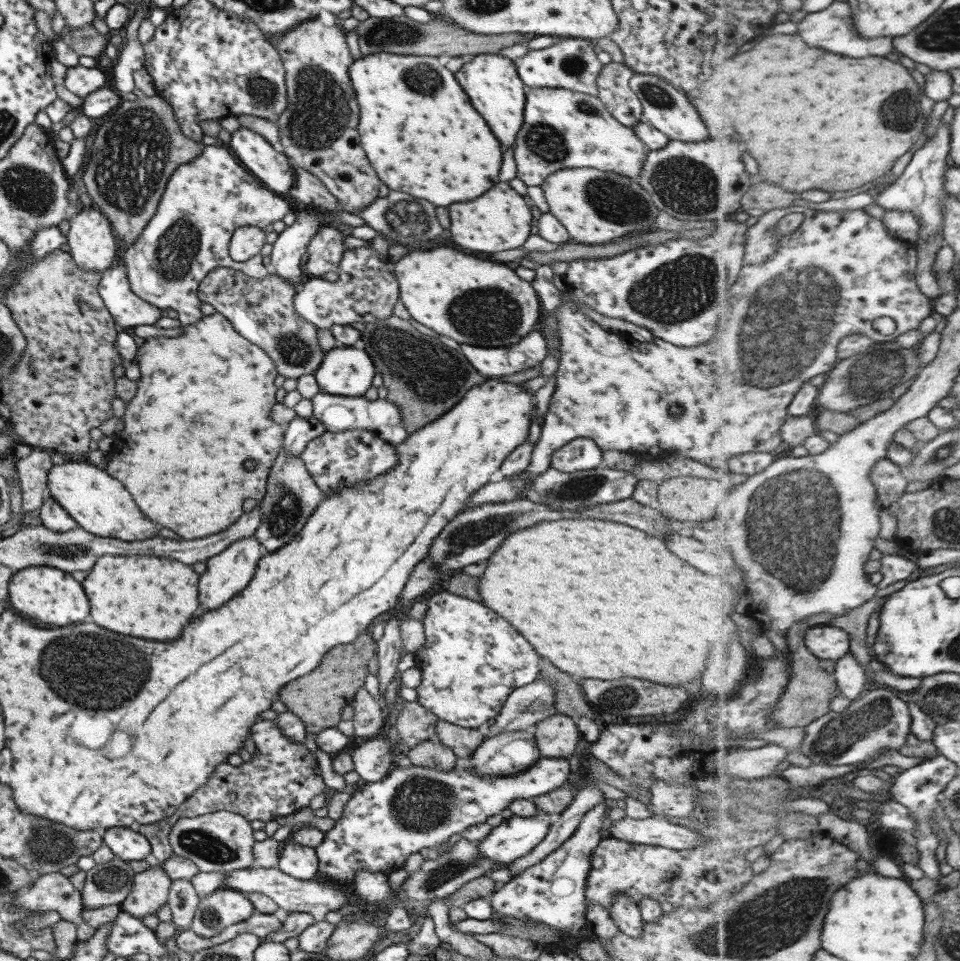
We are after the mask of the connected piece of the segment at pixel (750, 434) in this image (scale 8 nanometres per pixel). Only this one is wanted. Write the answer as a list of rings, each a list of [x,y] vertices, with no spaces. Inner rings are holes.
[[[792,205],[788,208],[781,208],[772,211],[767,211],[762,215],[755,224],[750,225],[747,242],[747,253],[745,256],[744,270],[739,276],[739,282],[733,288],[732,293],[738,296],[738,312],[734,312],[734,324],[730,324],[730,334],[726,336],[726,324],[718,324],[718,336],[712,338],[706,344],[695,344],[693,347],[680,347],[675,344],[666,342],[660,338],[654,338],[650,342],[640,342],[632,338],[628,333],[611,333],[603,329],[599,324],[596,324],[586,313],[583,313],[574,303],[566,301],[562,303],[555,311],[555,319],[557,320],[560,345],[559,350],[561,355],[559,357],[559,368],[557,371],[557,386],[552,395],[550,403],[548,404],[548,411],[541,420],[540,437],[535,442],[534,450],[530,458],[530,465],[524,473],[511,478],[505,478],[500,482],[490,482],[484,484],[484,487],[474,493],[468,501],[466,510],[468,508],[478,508],[482,504],[498,504],[498,502],[512,502],[520,499],[522,492],[528,488],[528,483],[532,482],[538,474],[546,472],[550,468],[554,451],[557,451],[561,446],[568,444],[571,440],[587,438],[592,439],[598,448],[604,450],[618,450],[624,453],[639,454],[641,452],[648,452],[654,457],[653,460],[662,461],[662,459],[674,456],[680,453],[681,456],[693,458],[693,468],[698,466],[700,469],[706,470],[708,466],[718,466],[718,470],[726,470],[726,466],[730,458],[738,456],[739,454],[746,454],[748,452],[776,452],[782,444],[784,444],[784,437],[782,436],[782,427],[790,418],[790,405],[794,402],[796,395],[800,389],[804,387],[804,382],[820,376],[820,374],[829,374],[834,370],[837,364],[843,361],[841,357],[842,341],[852,335],[868,335],[873,338],[876,343],[896,341],[899,336],[906,334],[906,332],[913,331],[920,328],[922,322],[934,314],[935,306],[932,306],[932,299],[926,296],[920,286],[906,286],[905,284],[918,284],[916,274],[918,272],[918,250],[916,246],[912,246],[911,241],[904,239],[897,239],[889,232],[889,228],[881,218],[875,218],[866,212],[864,209],[856,209],[853,211],[820,211],[806,206]],[[792,212],[801,212],[805,215],[804,222],[799,228],[780,238],[776,237],[777,222],[782,218],[786,218]],[[889,316],[897,323],[895,333],[891,335],[884,335],[874,328],[874,322],[878,318]],[[678,405],[684,408],[682,416],[674,418],[670,414],[670,407]]]

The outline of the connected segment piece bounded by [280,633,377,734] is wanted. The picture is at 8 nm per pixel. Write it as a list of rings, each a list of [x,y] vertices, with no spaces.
[[[362,633],[353,643],[340,644],[337,647],[332,648],[332,650],[326,654],[330,666],[326,666],[326,660],[322,660],[322,666],[324,666],[324,668],[318,666],[318,668],[316,668],[314,672],[310,672],[308,676],[302,676],[302,678],[298,678],[298,680],[286,684],[286,688],[282,688],[280,700],[288,706],[290,712],[292,712],[292,708],[296,708],[294,712],[302,719],[307,732],[317,734],[326,728],[336,727],[338,722],[340,722],[342,708],[346,705],[350,705],[357,690],[360,687],[365,686],[365,678],[369,673],[367,664],[369,663],[369,660],[376,658],[377,646],[377,641],[372,638],[372,634],[370,634],[370,638],[368,638],[368,635],[369,633]]]

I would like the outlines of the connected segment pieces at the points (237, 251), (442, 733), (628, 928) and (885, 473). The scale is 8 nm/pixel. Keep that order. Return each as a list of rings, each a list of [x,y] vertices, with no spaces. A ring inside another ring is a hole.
[[[257,226],[237,228],[229,242],[230,258],[235,262],[246,262],[260,255],[262,246],[267,242],[267,234]]]
[[[438,719],[435,725],[438,740],[449,747],[458,760],[468,758],[488,738],[478,729],[464,728],[442,719]]]
[[[618,893],[613,896],[609,912],[615,925],[626,936],[638,938],[645,923],[641,917],[639,906],[628,896]]]
[[[884,460],[873,472],[874,483],[878,486],[881,502],[884,507],[891,507],[900,502],[907,494],[906,489],[910,484],[903,468],[894,464],[892,460]]]

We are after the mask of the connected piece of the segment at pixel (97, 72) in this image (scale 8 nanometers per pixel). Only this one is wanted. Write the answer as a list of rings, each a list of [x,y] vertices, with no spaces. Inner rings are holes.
[[[78,65],[67,68],[64,80],[64,86],[72,94],[86,98],[91,92],[106,84],[106,75],[102,67],[87,68]]]

